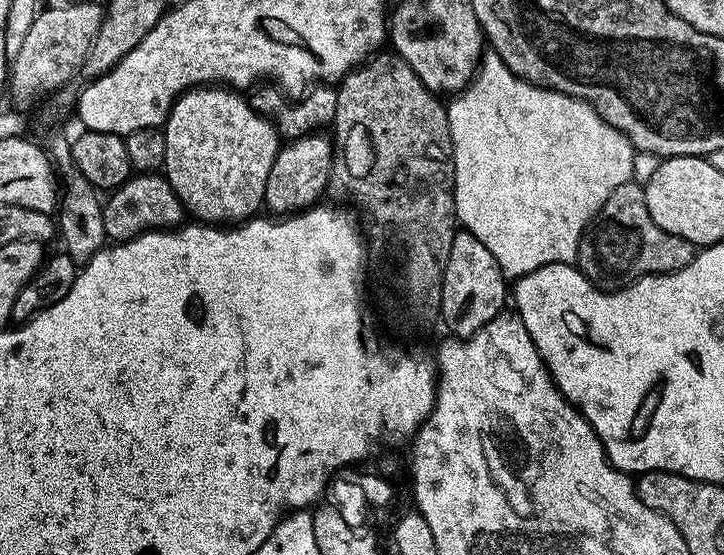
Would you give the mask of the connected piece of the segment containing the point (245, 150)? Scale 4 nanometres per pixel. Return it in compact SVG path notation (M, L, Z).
M201 86L176 97L168 119L162 125L166 138L166 158L162 175L174 186L174 194L184 204L189 217L206 224L235 226L251 220L256 211L264 208L266 178L270 178L270 166L280 153L282 137L271 120L252 109L239 91L228 86Z

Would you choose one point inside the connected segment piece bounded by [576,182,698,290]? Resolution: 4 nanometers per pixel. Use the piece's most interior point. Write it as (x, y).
(622, 244)

